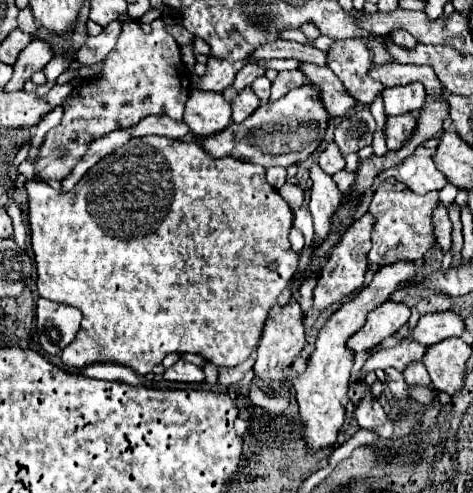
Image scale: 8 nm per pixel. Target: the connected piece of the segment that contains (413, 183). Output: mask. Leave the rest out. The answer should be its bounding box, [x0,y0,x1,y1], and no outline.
[379,146,447,194]

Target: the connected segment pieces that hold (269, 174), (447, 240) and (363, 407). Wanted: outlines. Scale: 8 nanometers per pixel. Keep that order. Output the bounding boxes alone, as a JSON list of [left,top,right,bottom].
[[266,167,287,189],[435,204,451,254],[355,394,393,440]]

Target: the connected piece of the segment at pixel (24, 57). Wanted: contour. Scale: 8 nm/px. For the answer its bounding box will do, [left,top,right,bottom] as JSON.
[3,40,53,92]

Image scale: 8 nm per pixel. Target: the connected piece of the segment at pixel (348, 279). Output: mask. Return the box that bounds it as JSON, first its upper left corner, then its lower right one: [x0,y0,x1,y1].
[313,212,375,312]

